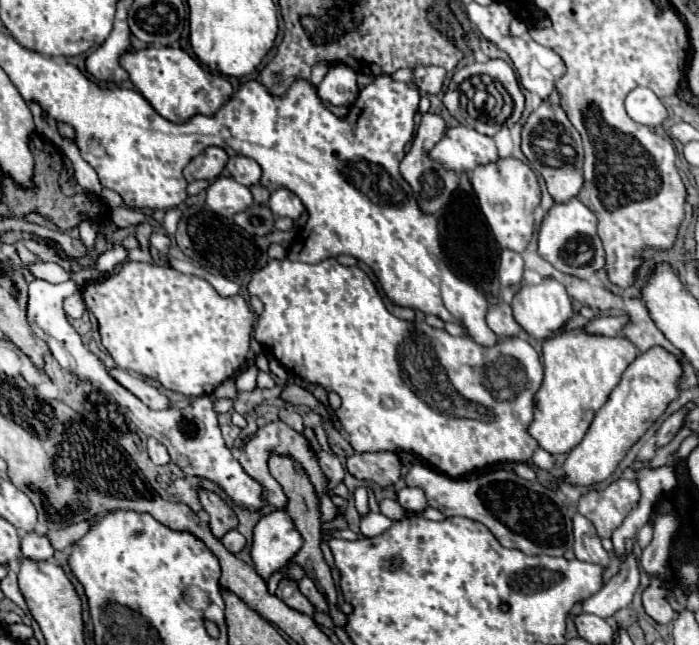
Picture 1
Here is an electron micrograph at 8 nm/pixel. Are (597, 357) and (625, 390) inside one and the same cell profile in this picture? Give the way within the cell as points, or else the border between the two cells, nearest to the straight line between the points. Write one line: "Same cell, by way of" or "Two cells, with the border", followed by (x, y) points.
Two cells, with the border (588, 430), (590, 423), (594, 420), (594, 415), (606, 403), (610, 393), (620, 382), (622, 373), (624, 373), (632, 361), (636, 360), (639, 352)

